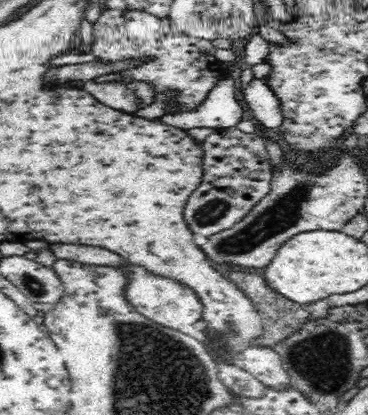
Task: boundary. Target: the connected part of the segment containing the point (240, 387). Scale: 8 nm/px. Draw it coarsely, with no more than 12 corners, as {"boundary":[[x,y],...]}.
{"boundary":[[220,364],[218,379],[234,394],[260,396],[264,386],[235,364]]}

